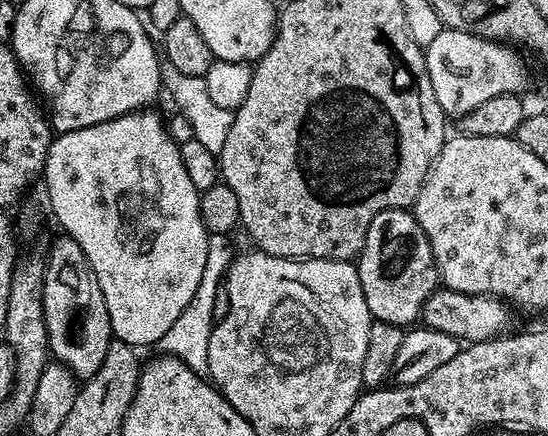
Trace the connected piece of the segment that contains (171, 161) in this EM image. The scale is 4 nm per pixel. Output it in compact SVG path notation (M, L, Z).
M149 108L139 109L137 113L125 113L116 119L96 123L92 127L80 127L80 131L57 134L51 140L44 170L46 197L50 200L50 209L54 212L59 227L62 228L59 230L65 236L76 239L76 243L80 243L80 251L84 251L84 255L88 258L88 267L92 267L96 275L96 283L100 283L100 291L104 291L104 307L108 307L111 334L117 340L135 347L157 346L158 341L164 339L164 334L172 328L172 323L176 323L176 318L184 312L184 307L188 307L192 295L196 295L196 286L204 276L204 263L208 260L208 239L210 238L200 219L200 190L192 183L192 179L188 179L182 150L170 138L170 131L164 117L162 121L160 114L150 112L154 111Z

